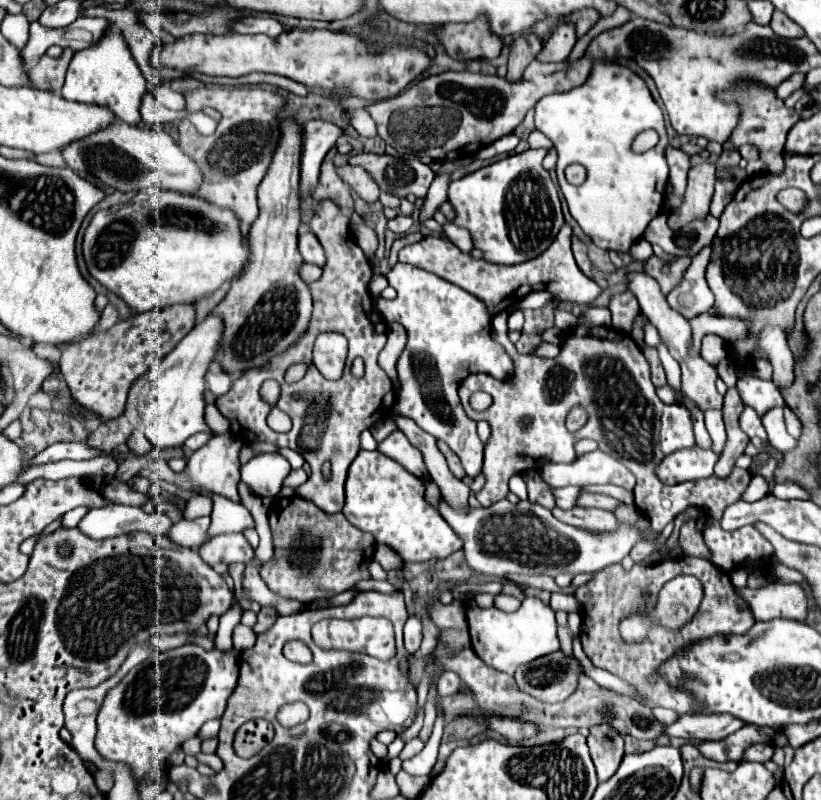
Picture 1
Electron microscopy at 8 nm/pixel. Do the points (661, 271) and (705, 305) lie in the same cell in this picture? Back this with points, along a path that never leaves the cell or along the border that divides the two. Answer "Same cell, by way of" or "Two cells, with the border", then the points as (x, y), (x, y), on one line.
Two cells, with the border (666, 295), (670, 294), (671, 290), (681, 283), (687, 268), (691, 266), (692, 257)

